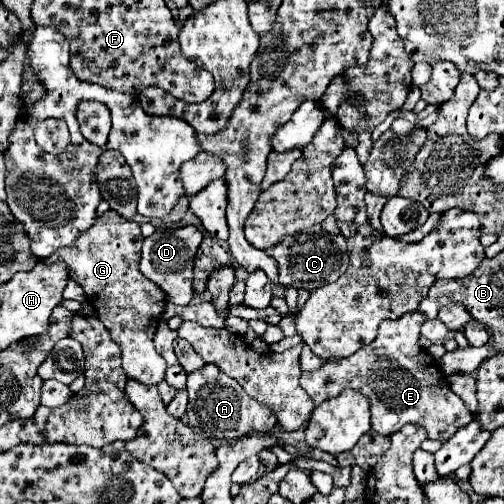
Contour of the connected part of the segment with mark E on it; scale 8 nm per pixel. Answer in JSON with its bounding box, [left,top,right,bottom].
[301,311,473,441]

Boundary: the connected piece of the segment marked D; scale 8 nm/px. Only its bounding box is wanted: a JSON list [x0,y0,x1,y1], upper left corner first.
[139,225,203,305]

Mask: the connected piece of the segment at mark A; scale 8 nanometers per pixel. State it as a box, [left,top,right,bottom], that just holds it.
[187,365,277,441]

